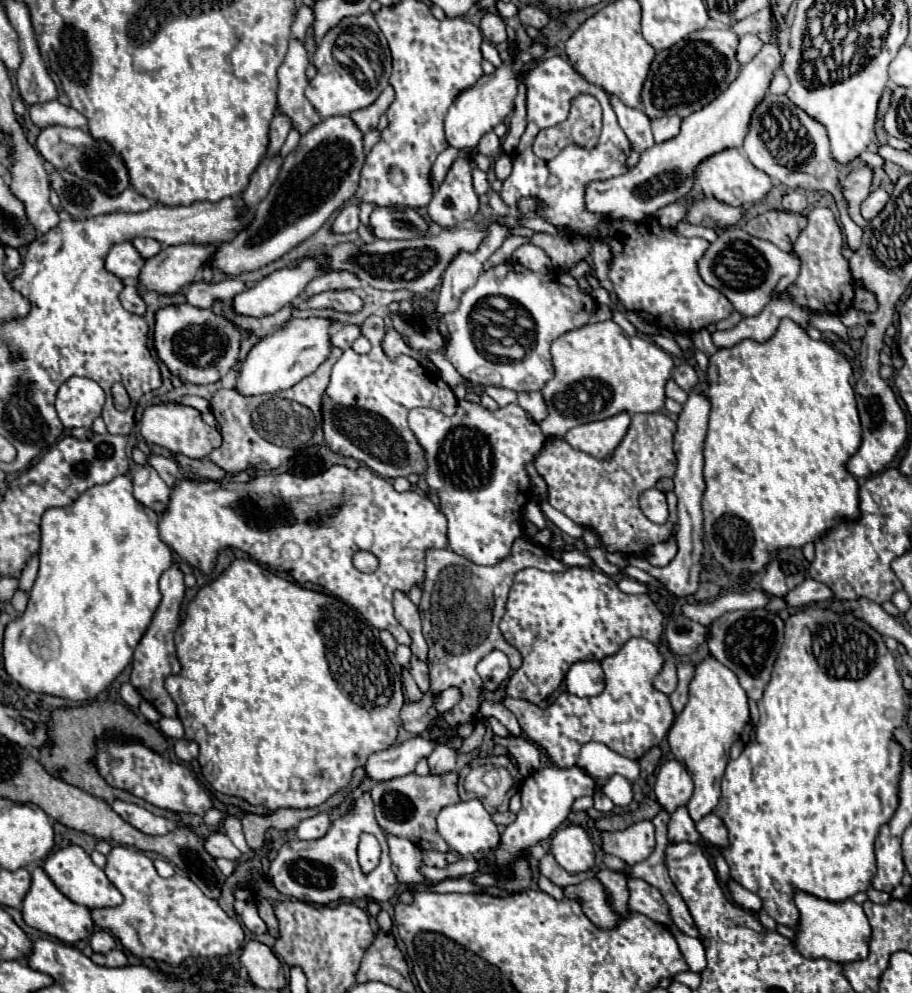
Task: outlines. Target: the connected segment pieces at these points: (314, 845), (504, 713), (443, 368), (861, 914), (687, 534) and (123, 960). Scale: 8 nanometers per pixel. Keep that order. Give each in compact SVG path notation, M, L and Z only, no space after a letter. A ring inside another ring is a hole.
M363 793L359 799L355 799L353 809L341 815L337 821L333 821L325 837L315 839L315 841L295 839L295 841L285 843L279 855L275 857L275 861L271 863L267 879L277 887L279 893L287 897L297 897L299 901L305 901L305 903L327 905L331 901L341 901L341 899L349 899L349 901L373 899L377 903L389 901L397 893L399 881L391 871L385 831L379 827L373 815L371 795ZM361 833L375 835L383 847L381 863L371 873L365 873L365 875L357 863L357 843L359 843Z
M483 701L479 707L479 715L483 717L495 717L497 721L501 721L515 737L521 735L521 727L515 719L515 715L501 703L501 701Z
M431 353L429 359L431 359L431 363L439 369L441 379L443 379L447 385L451 385L451 387L455 387L455 385L467 387L467 379L465 379L465 377L447 361L447 359L445 359L443 353Z
M795 893L795 905L799 907L801 921L797 929L797 939L793 941L799 953L807 959L825 957L835 963L853 963L863 961L869 955L869 941L871 941L871 925L867 921L867 915L863 907L851 899L841 903L831 903L817 899L813 895Z
M689 393L687 403L683 405L683 411L677 421L677 433L675 433L675 455L677 455L677 473L673 477L675 481L675 495L679 499L679 527L677 527L677 555L675 559L665 567L653 567L649 561L631 557L629 565L635 565L647 573L651 573L655 579L659 579L667 591L675 595L693 595L699 587L699 575L703 571L703 553L705 553L705 541L703 541L703 445L707 435L707 421L709 421L711 403L703 393Z
M113 949L109 953L95 953L91 957L91 961L97 963L97 965L101 965L101 967L125 967L127 965L127 957L119 949Z

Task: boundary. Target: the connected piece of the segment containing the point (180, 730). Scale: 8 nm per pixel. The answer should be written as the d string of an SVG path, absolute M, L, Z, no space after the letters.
M162 717L159 721L159 729L170 738L180 739L184 736L184 728L178 717Z

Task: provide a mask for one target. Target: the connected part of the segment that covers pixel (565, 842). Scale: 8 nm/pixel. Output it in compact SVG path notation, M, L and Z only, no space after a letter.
M569 825L559 829L551 839L551 853L557 863L571 875L595 867L595 849L583 827Z

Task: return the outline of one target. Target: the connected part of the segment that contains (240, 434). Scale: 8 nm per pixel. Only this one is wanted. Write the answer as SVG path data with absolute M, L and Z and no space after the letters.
M333 349L327 361L319 365L315 373L307 375L295 387L281 391L279 395L257 395L255 399L243 399L243 395L239 395L235 389L217 391L215 403L211 401L211 411L215 409L213 415L219 423L223 443L211 451L209 459L227 473L247 469L271 471L283 465L293 455L293 449L323 443L323 431L319 427L319 399L327 389L331 367L341 353L341 349Z

